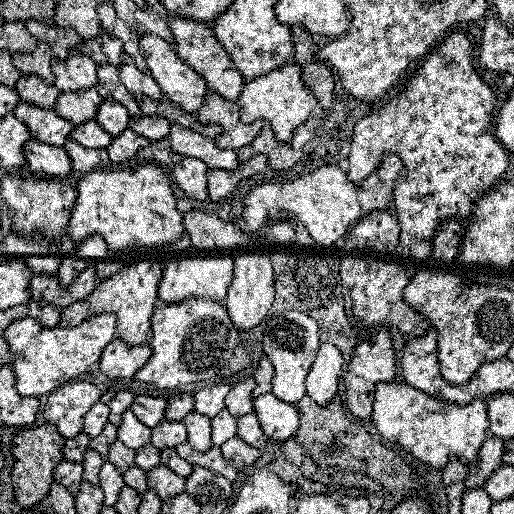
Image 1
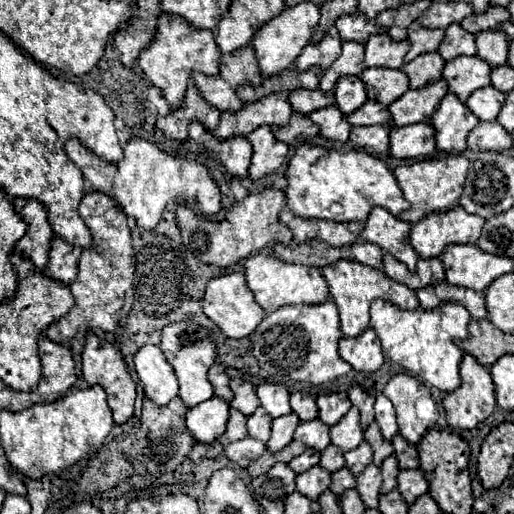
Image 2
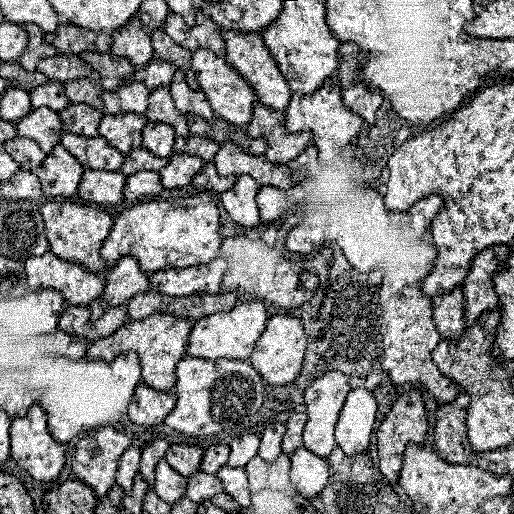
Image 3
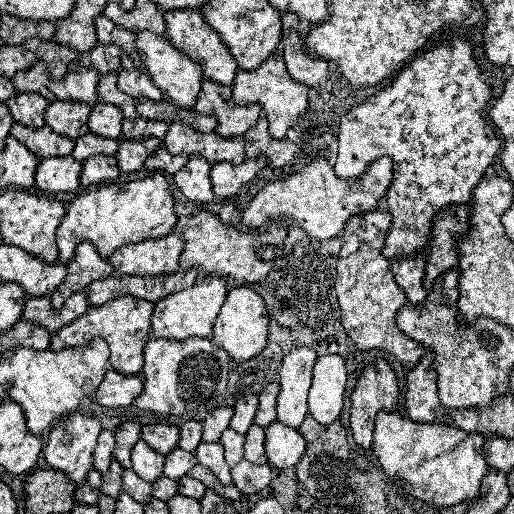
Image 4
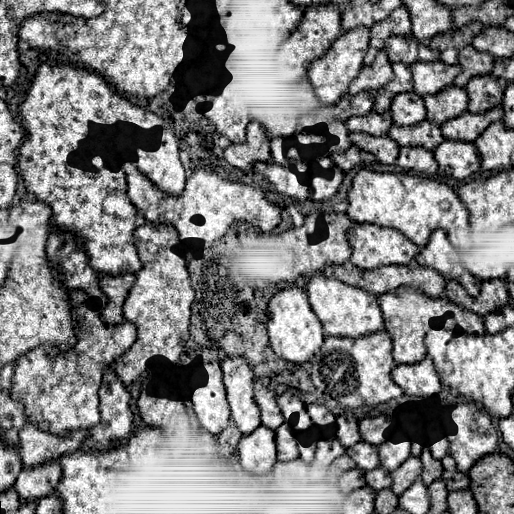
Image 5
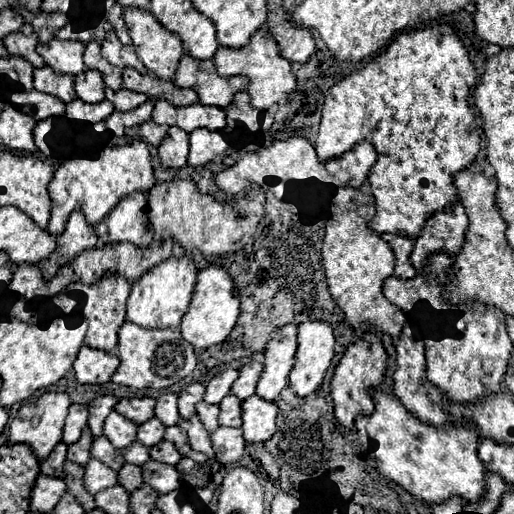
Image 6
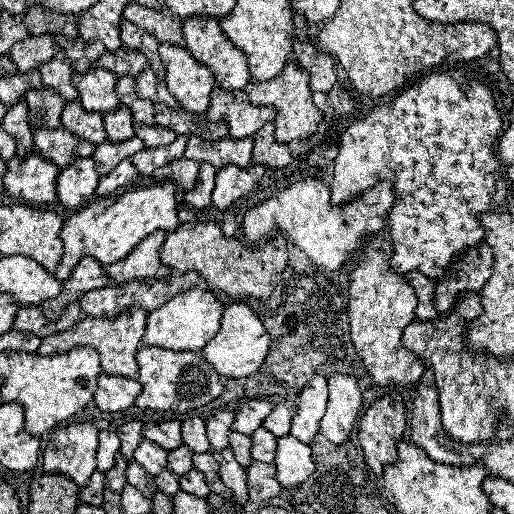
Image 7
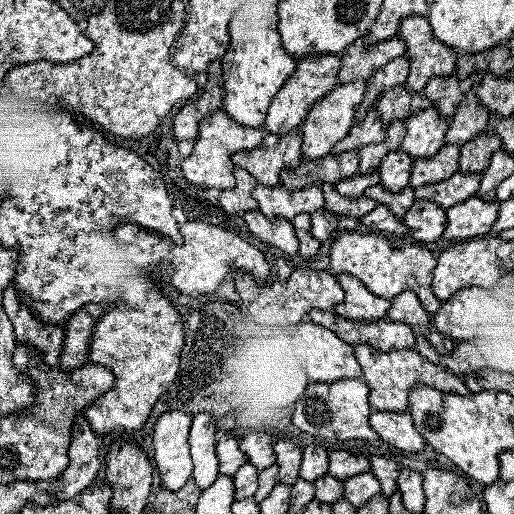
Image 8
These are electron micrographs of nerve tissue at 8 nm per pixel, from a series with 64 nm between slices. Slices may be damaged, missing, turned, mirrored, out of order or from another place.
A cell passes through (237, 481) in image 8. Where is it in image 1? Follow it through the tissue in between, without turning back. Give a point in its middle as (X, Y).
(250, 430)

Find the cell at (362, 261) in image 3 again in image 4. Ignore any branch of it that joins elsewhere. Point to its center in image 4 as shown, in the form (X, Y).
(315, 197)

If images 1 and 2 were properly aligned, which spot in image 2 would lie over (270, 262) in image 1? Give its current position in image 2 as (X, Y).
(205, 278)

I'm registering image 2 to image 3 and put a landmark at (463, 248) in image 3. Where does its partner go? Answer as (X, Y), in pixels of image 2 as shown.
(53, 204)

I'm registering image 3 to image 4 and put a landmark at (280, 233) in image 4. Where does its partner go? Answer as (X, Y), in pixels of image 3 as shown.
(322, 266)

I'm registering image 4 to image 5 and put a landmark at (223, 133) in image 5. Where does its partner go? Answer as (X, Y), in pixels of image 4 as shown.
(292, 132)

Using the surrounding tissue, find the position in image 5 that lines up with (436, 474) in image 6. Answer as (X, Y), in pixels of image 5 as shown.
(100, 505)

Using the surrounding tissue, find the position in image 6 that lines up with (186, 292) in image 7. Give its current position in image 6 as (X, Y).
(164, 266)

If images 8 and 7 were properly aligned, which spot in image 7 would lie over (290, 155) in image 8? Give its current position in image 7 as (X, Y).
(221, 112)

